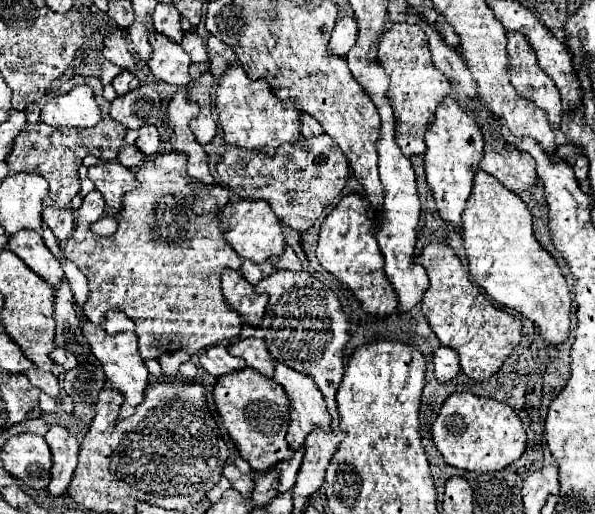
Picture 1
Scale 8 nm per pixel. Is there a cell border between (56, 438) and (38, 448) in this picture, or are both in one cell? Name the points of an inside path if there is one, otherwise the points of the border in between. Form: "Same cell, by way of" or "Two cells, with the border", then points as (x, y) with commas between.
Two cells, with the border (44, 436), (51, 449), (53, 460), (51, 481), (45, 492)

